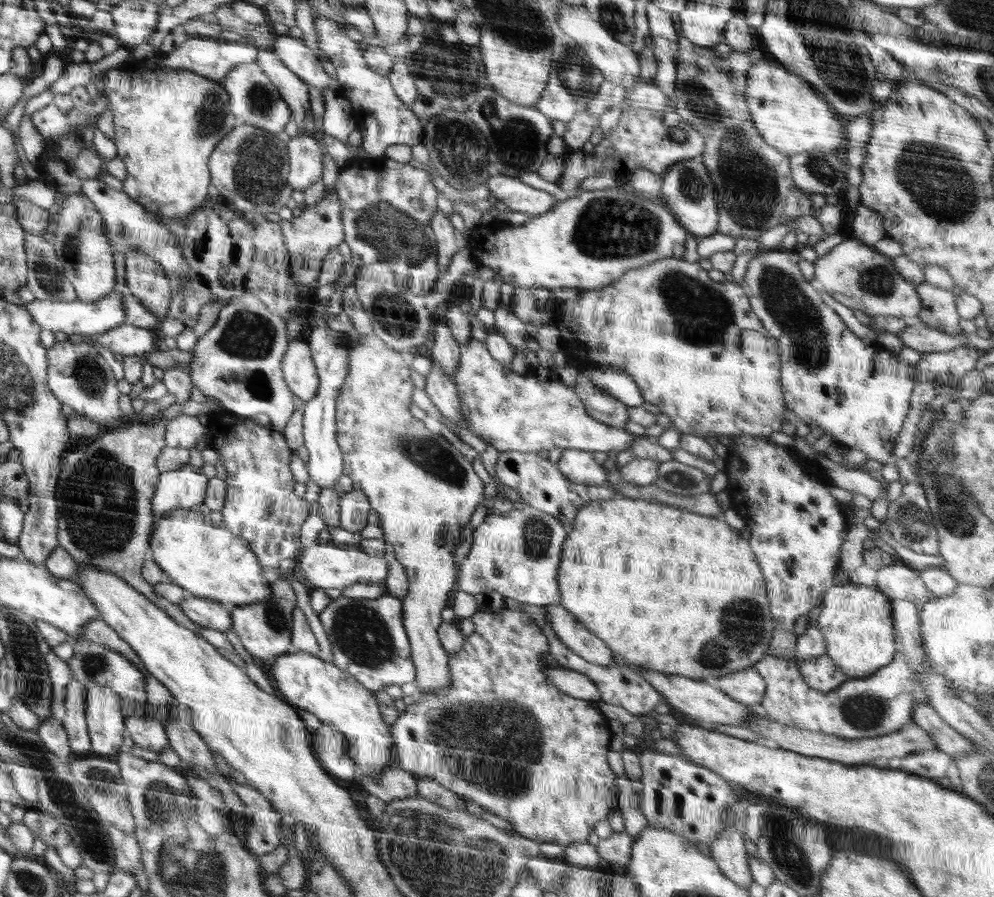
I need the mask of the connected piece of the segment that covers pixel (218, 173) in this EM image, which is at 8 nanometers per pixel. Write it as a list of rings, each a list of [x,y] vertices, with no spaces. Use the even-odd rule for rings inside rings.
[[[236,123],[212,152],[208,169],[211,183],[218,192],[248,215],[278,213],[282,206],[286,206],[294,191],[287,183],[290,171],[287,143],[279,140],[278,134],[251,124]]]

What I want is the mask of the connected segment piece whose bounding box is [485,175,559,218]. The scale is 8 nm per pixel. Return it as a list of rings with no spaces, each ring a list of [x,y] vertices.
[[[491,175],[485,185],[491,194],[516,212],[524,212],[531,218],[543,215],[559,202],[555,196],[536,189],[519,178],[506,175]]]

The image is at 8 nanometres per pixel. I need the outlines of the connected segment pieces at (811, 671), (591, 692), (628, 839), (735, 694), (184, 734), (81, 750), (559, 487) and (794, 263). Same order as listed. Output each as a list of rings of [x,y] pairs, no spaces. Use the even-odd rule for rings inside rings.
[[[828,655],[795,661],[806,684],[820,692],[830,692],[848,678]]]
[[[549,667],[545,675],[559,691],[577,699],[600,701],[598,687],[585,674],[564,667]]]
[[[626,831],[613,832],[608,838],[600,839],[596,846],[599,857],[612,864],[614,872],[625,872],[630,862],[632,843],[635,837],[630,836]]]
[[[754,668],[721,676],[718,680],[720,690],[736,702],[757,707],[764,698],[766,683]]]
[[[176,701],[169,710],[169,721],[164,724],[169,746],[188,766],[196,765],[217,770],[215,757],[209,746],[193,728],[189,708]]]
[[[74,676],[66,687],[65,712],[61,720],[62,726],[66,731],[71,751],[74,757],[93,756],[92,744],[89,737],[89,725],[85,719],[86,686],[79,683]]]
[[[498,451],[495,473],[502,484],[506,484],[522,496],[521,501],[525,505],[554,516],[558,522],[567,527],[570,527],[576,519],[577,512],[590,502],[610,500],[617,495],[609,485],[587,485],[568,480],[556,465],[533,452]]]
[[[764,250],[760,251],[750,262],[747,264],[747,270],[742,278],[742,282],[739,285],[744,289],[744,293],[748,296],[751,309],[754,314],[761,320],[763,327],[767,332],[778,339],[780,358],[781,358],[781,385],[784,401],[788,409],[793,410],[800,420],[800,425],[803,429],[806,429],[812,423],[816,423],[820,428],[825,430],[825,434],[834,436],[835,443],[842,444],[847,448],[854,450],[861,450],[867,454],[868,459],[874,459],[880,462],[880,464],[888,463],[892,461],[892,452],[895,445],[895,440],[899,435],[902,428],[904,419],[910,410],[910,397],[913,391],[914,375],[915,371],[912,366],[908,364],[908,361],[902,356],[892,353],[892,351],[881,348],[878,345],[871,344],[866,345],[862,339],[854,335],[840,316],[828,305],[826,305],[820,293],[810,285],[810,281],[806,281],[800,272],[798,262],[800,262],[800,256],[793,252],[793,250]]]

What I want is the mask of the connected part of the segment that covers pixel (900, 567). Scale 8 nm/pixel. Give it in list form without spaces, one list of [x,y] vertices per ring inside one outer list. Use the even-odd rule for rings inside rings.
[[[901,561],[878,569],[876,587],[891,600],[918,604],[920,610],[923,609],[922,604],[934,597],[921,579],[921,573]]]

